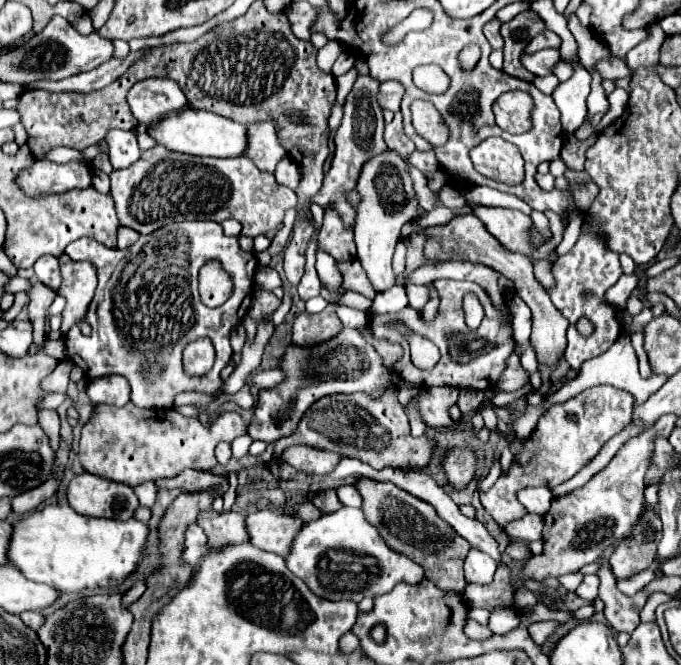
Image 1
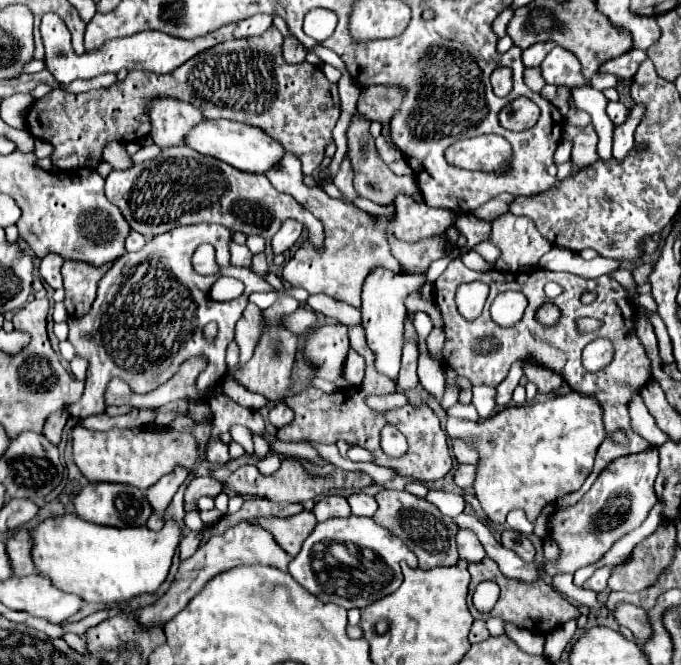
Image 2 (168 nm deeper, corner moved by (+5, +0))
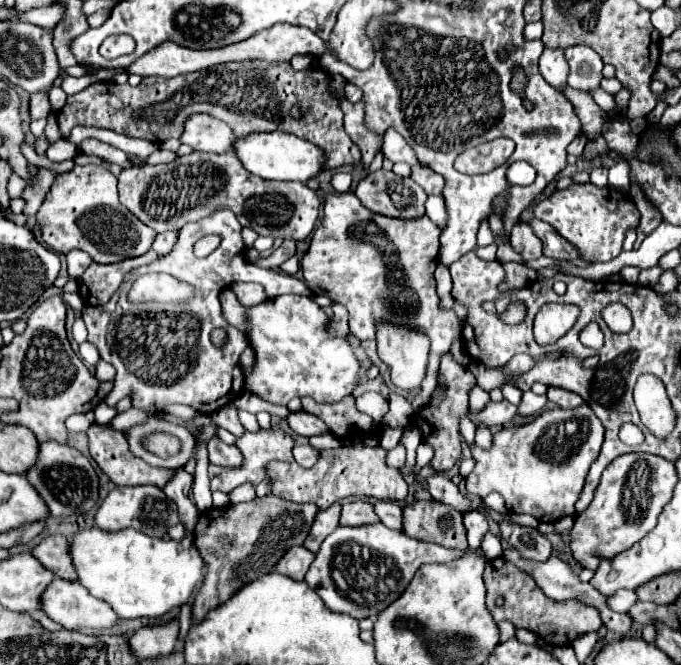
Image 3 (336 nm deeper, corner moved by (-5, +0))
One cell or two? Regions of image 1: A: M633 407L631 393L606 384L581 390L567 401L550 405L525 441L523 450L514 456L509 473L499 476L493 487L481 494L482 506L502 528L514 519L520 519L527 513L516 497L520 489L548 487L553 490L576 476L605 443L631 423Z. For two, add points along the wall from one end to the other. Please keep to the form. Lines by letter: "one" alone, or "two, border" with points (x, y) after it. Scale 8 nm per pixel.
A: one

